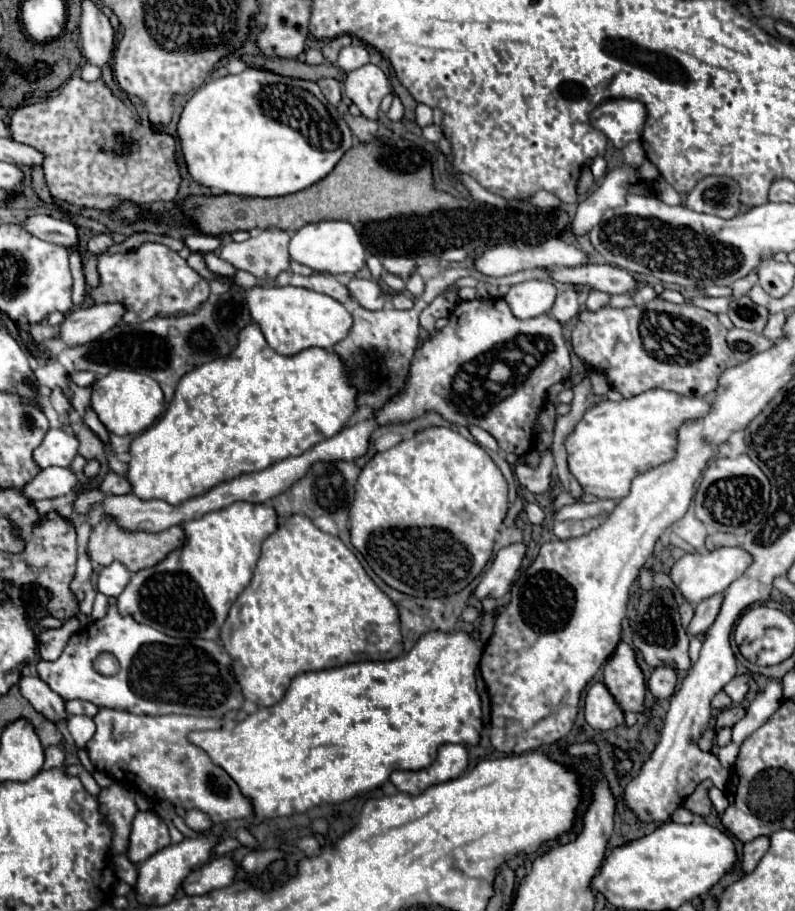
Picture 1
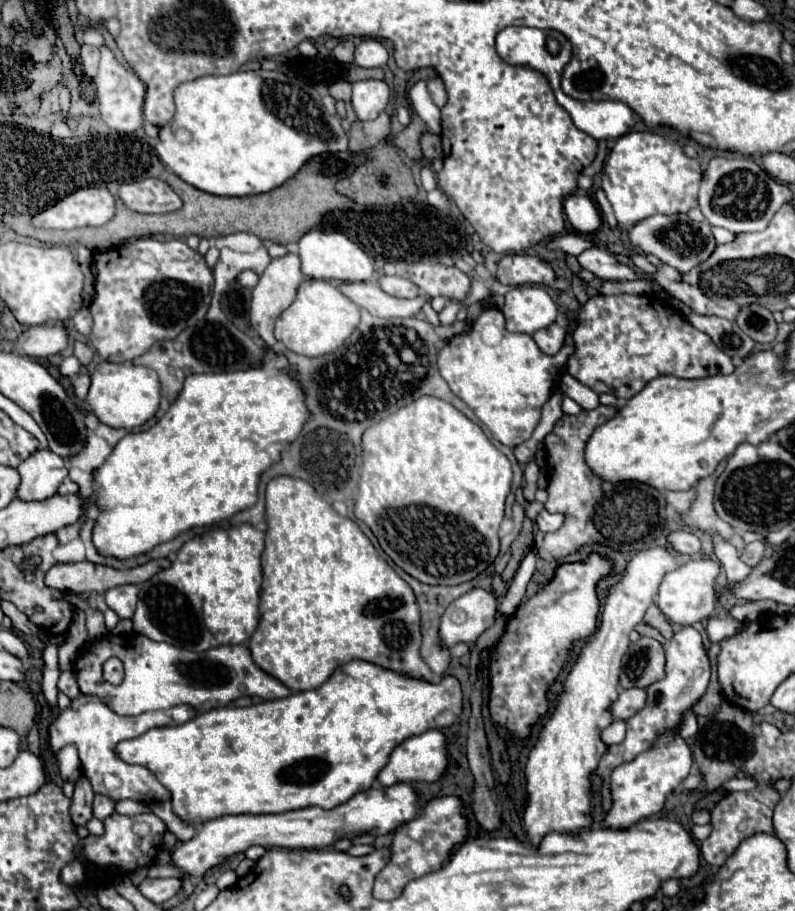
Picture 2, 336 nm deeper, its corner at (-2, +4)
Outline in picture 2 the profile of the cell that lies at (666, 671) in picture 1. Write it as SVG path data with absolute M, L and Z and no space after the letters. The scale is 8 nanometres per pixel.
M638 687L622 689L618 701L612 703L612 715L616 719L624 719L626 721L646 705L646 699L648 699L646 689L638 689Z

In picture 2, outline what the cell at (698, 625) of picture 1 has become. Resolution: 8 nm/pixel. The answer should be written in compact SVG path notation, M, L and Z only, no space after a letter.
M686 625L680 631L674 633L674 637L668 641L666 647L666 677L662 681L652 683L648 691L648 701L640 713L630 717L626 721L626 739L620 745L610 745L608 753L600 759L596 773L602 777L602 807L608 811L612 807L612 795L610 795L610 775L612 771L622 765L636 759L636 755L648 751L656 739L658 733L676 729L682 721L682 713L690 709L706 691L710 681L710 659L706 655L702 635L696 627Z

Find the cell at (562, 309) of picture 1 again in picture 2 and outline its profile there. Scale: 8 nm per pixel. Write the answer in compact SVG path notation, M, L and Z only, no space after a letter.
M552 323L552 325L548 325L546 329L536 331L532 337L534 337L536 345L538 345L544 353L556 355L556 353L560 351L560 347L564 345L566 327L564 327L564 325L558 325L558 323Z

